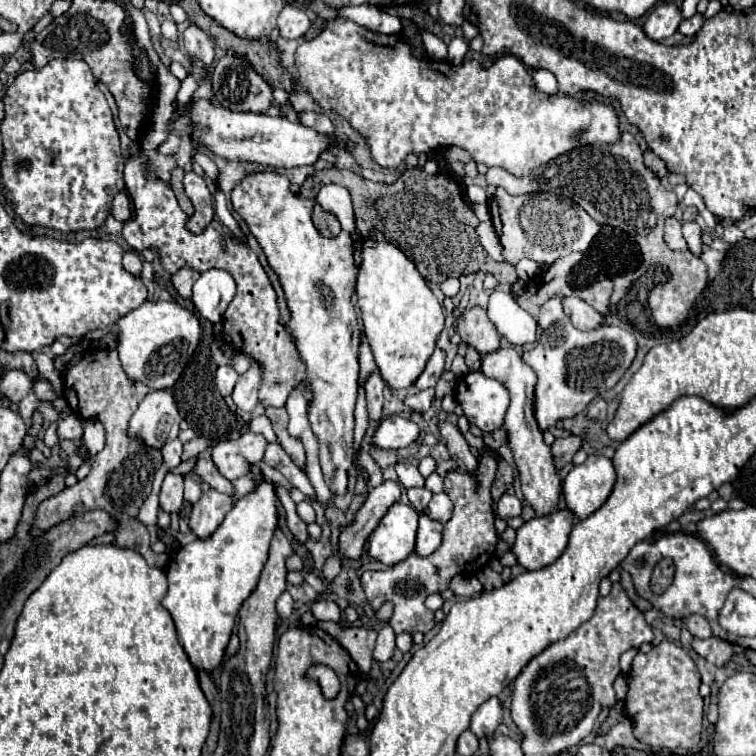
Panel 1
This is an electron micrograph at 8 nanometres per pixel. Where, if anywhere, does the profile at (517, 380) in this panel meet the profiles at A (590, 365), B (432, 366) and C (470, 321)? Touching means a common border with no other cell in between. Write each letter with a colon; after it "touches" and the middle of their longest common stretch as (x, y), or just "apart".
A: touches (533, 392)
B: apart
C: touches (490, 352)

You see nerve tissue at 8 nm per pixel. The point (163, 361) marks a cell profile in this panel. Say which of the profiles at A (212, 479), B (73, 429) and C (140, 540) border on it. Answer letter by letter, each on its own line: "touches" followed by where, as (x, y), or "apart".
A: apart
B: apart
C: touches (127, 373)

